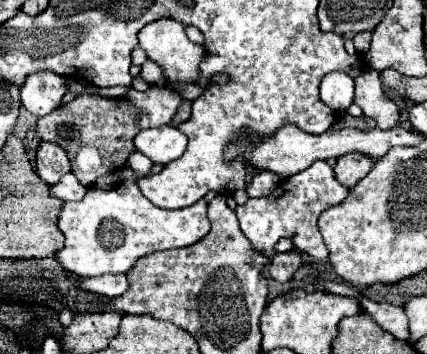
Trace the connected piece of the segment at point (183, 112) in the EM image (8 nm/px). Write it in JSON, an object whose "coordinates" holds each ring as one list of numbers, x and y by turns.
{"coordinates":[[182,101,182,105,178,107,178,113,175,114,169,125,177,127,180,123,190,118,190,101]]}

